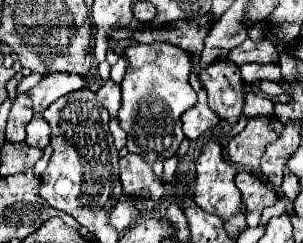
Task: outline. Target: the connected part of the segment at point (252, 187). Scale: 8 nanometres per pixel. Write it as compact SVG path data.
M238 171L236 187L242 191L242 201L246 205L246 223L248 227L258 227L260 215L266 207L272 207L278 201L274 189L264 185L250 171Z

